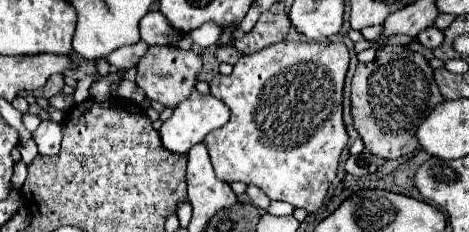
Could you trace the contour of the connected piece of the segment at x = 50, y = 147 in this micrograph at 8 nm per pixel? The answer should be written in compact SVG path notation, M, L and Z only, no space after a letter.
M43 120L39 124L39 128L33 132L33 140L37 142L39 154L47 154L53 156L59 152L59 144L61 144L61 126L57 122L51 120Z

